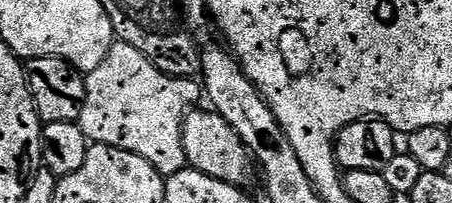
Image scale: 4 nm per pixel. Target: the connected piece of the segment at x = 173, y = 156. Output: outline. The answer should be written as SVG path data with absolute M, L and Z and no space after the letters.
M117 41L102 64L85 75L85 88L87 97L79 122L90 144L102 143L135 153L151 161L153 168L166 177L187 166L183 145L185 117L194 110L193 102L203 95L193 79L165 75L139 49Z

